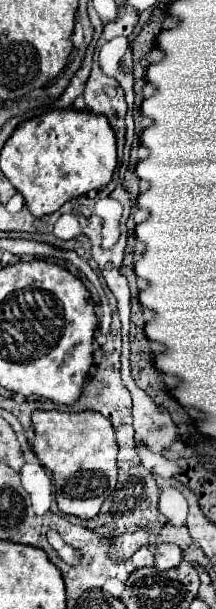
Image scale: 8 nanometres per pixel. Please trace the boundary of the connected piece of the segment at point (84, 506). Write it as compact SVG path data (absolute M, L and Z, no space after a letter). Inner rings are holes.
M33 412L33 452L55 480L55 498L63 514L91 520L117 484L117 442L111 422L99 412Z

